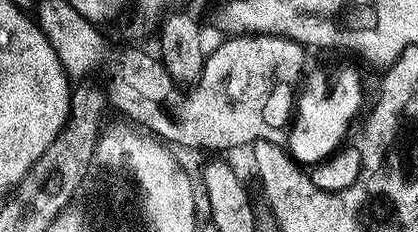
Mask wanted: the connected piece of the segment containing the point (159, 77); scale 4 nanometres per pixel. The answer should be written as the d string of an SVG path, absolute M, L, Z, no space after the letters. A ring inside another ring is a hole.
M231 35L223 41L215 50L206 54L203 70L199 76L198 82L190 86L191 89L186 93L184 86L178 81L174 81L169 75L169 71L163 66L162 60L158 56L150 57L147 53L127 53L123 57L123 62L119 65L119 86L115 90L110 90L109 101L112 106L115 105L121 112L125 113L130 122L136 126L142 127L146 132L156 136L164 143L170 143L172 146L184 145L187 149L239 149L250 147L256 143L266 143L269 145L283 145L288 135L288 126L292 123L293 110L296 107L297 86L304 76L303 53L304 46L299 45L296 41L290 41L284 37L268 37L266 35Z

